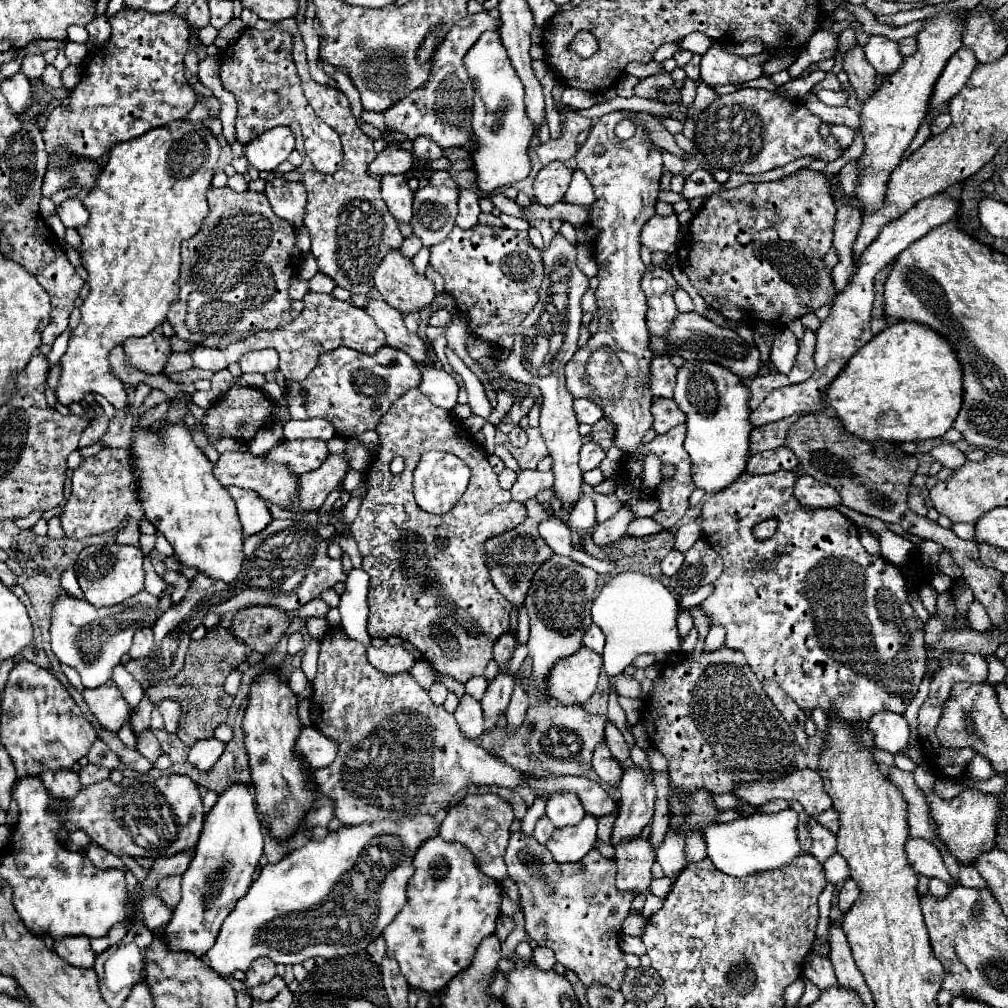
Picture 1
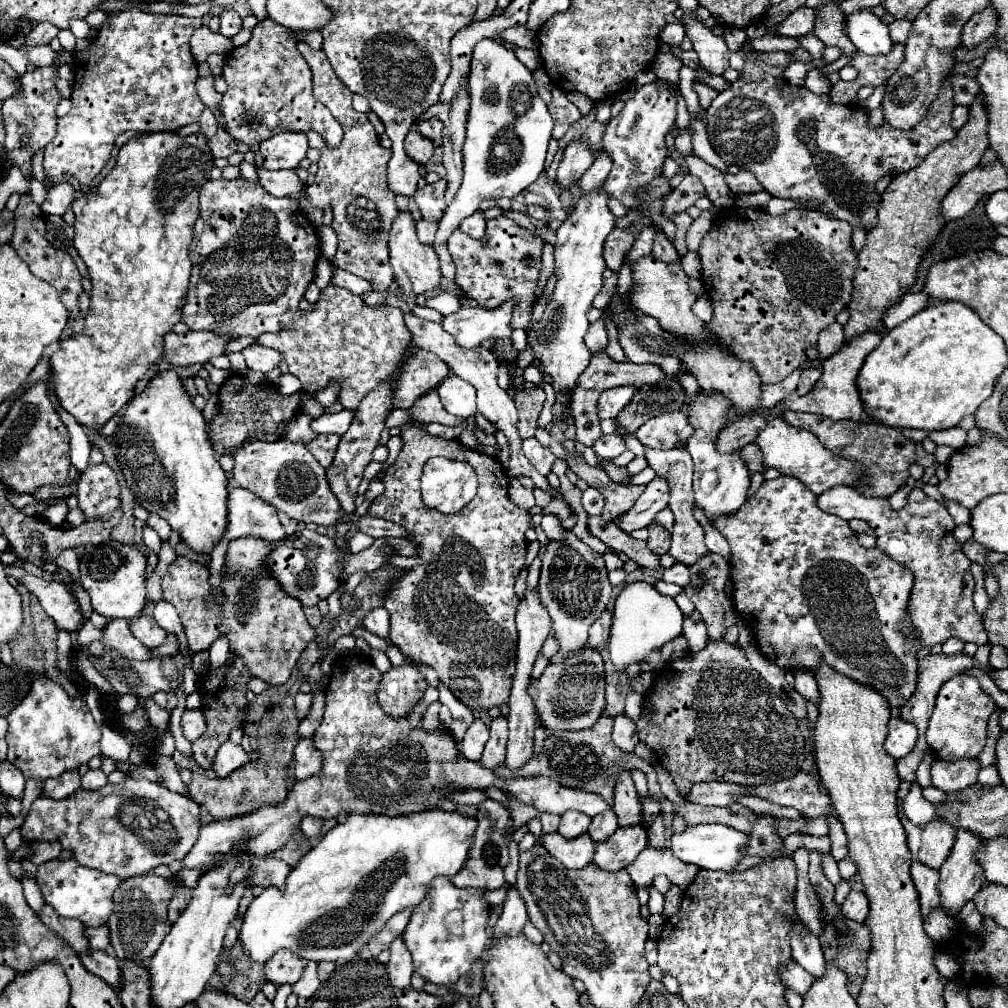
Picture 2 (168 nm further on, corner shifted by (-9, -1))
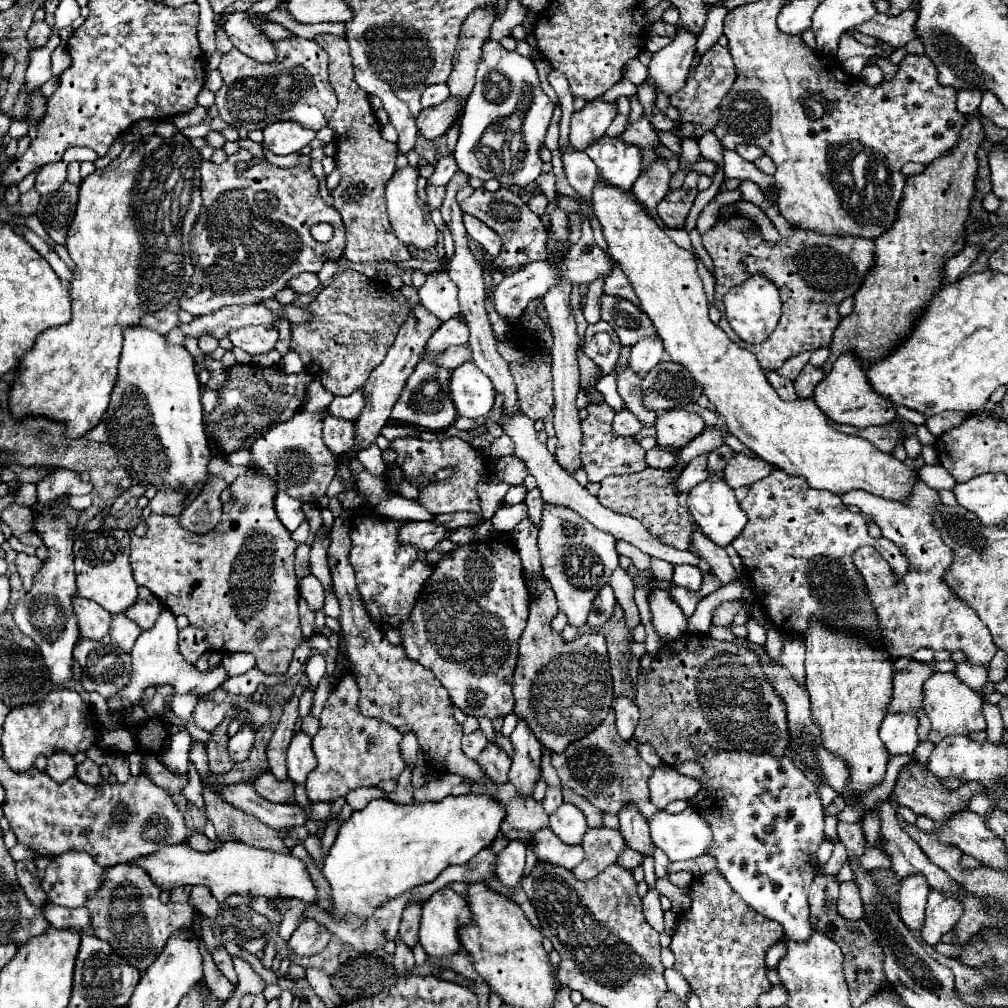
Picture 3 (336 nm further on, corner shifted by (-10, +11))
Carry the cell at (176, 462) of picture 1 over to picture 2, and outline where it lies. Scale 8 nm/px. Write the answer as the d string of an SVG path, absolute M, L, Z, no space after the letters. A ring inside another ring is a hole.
M169 369L155 375L143 391L135 393L127 403L121 421L117 425L113 443L117 447L117 463L121 467L127 487L135 493L135 501L151 513L163 517L171 529L195 551L209 553L227 525L227 481L229 475L219 467L211 441L207 437L207 425L201 411L193 405L181 377Z

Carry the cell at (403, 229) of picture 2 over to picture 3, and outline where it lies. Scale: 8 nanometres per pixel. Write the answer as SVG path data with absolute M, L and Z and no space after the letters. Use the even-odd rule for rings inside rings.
M404 167L404 169L396 171L394 177L388 181L388 185L386 185L388 219L390 219L392 231L398 237L398 241L402 241L408 247L412 245L416 249L430 249L436 245L438 231L430 219L430 211L428 211L426 203L416 195L416 179L418 179L418 169Z

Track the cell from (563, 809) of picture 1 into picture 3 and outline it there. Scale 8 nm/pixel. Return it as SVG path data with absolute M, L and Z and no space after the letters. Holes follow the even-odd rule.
M564 803L558 807L558 811L554 811L550 815L550 829L564 841L570 845L582 843L582 837L588 829L586 817L584 813L570 803Z

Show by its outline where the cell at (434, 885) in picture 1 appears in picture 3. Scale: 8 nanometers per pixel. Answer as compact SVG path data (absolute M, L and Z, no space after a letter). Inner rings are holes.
M444 887L438 893L434 893L428 901L422 903L422 921L420 921L420 933L418 941L424 947L428 957L450 957L456 955L462 949L458 931L470 923L470 905L466 897L458 895L454 889Z

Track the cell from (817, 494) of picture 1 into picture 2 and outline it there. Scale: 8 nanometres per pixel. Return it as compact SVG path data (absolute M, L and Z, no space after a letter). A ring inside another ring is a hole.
M837 487L817 497L819 507L825 513L843 519L861 519L877 535L877 547L891 559L907 565L915 575L915 589L909 597L909 619L915 627L917 641L921 647L933 647L945 643L949 637L957 637L963 643L987 645L987 633L983 619L973 607L973 575L971 561L963 555L959 541L955 539L955 521L947 513L945 505L927 497L923 489L915 487L909 491L907 505L895 511L883 497L867 497L855 489Z

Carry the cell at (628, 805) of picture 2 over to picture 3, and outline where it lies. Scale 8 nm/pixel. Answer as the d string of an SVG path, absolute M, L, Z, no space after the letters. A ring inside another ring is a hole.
M626 803L618 811L618 819L620 819L620 833L622 833L624 841L628 843L628 847L642 855L652 855L654 845L650 839L646 817L642 817L642 813L636 809L636 805Z

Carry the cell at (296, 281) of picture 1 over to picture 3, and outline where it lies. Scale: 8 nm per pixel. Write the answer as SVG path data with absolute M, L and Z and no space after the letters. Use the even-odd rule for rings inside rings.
M300 273L298 277L290 279L288 287L296 289L298 293L312 293L314 289L320 287L320 281L318 281L318 275L316 273Z

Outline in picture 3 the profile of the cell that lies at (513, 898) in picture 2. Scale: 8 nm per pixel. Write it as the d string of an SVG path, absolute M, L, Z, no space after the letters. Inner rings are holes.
M510 841L502 853L498 853L496 875L508 889L516 889L520 885L522 873L526 863L526 843L524 841Z

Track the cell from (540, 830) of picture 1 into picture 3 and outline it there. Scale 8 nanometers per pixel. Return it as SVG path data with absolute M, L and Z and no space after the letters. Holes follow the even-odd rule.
M548 787L546 797L544 797L544 801L542 801L546 813L548 813L548 815L554 813L562 803L564 803L564 801L562 801L562 791L560 791L560 789L554 789L554 787Z

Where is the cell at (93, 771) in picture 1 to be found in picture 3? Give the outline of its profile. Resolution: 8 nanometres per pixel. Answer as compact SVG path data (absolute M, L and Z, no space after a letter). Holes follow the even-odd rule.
M86 759L84 763L80 763L76 767L76 777L80 781L84 781L84 783L90 783L90 785L98 785L98 783L104 781L102 775L100 775L100 767L94 761L90 761L90 759Z

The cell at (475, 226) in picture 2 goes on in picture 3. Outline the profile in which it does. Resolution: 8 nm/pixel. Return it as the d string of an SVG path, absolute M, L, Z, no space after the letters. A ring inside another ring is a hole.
M464 215L464 225L466 225L466 231L472 239L476 239L492 257L496 257L502 249L502 239L488 227L484 225L482 221L478 221L474 215Z

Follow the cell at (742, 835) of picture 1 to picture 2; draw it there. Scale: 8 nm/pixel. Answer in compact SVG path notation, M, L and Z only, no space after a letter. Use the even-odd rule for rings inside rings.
M699 823L699 825L687 825L687 829L681 833L673 833L669 849L683 863L693 863L701 869L727 873L737 865L739 859L743 859L741 853L743 845L745 845L745 833L719 823Z

